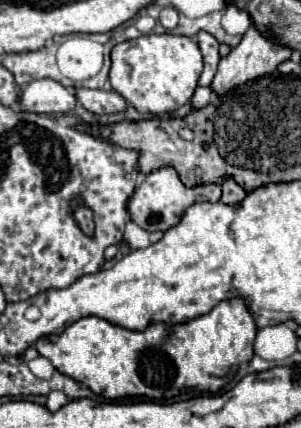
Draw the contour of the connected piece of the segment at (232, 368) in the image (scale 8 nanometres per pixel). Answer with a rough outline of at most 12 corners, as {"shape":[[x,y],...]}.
{"shape":[[244,298],[140,332],[86,316],[34,346],[114,400],[218,392],[252,360]]}

